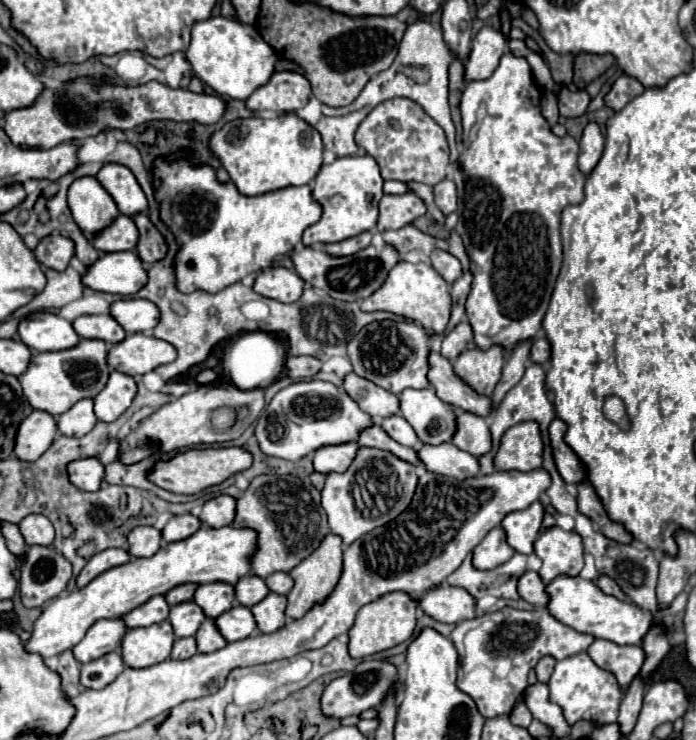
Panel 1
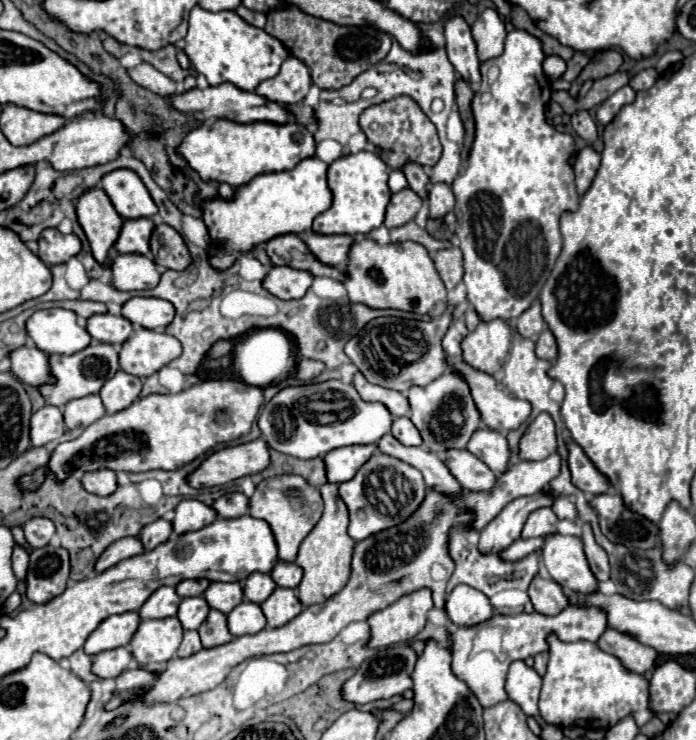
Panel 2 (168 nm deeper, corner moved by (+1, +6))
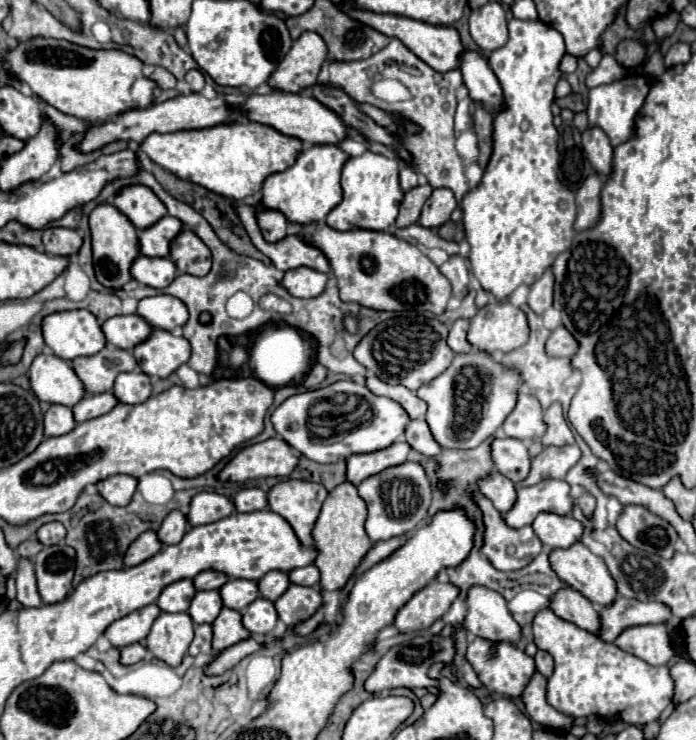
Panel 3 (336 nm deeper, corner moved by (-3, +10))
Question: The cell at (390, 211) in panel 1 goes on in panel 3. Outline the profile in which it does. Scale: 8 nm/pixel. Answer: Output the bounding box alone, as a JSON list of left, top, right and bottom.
[396,184,432,228]

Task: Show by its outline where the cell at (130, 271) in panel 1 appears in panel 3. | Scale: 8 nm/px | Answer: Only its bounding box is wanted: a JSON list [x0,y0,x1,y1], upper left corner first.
[130,256,176,288]

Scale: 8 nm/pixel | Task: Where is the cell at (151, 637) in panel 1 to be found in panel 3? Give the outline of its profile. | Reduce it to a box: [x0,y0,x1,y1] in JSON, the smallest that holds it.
[144,612,194,666]

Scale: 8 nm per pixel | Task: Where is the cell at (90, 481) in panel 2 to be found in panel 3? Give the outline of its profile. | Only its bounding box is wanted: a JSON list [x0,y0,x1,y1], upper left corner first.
[96,474,138,506]

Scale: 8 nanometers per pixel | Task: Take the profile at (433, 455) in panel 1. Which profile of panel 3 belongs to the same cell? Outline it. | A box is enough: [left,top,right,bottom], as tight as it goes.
[478,472,516,512]

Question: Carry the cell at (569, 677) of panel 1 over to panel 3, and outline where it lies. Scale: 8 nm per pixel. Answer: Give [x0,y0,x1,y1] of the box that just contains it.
[534,608,674,724]

